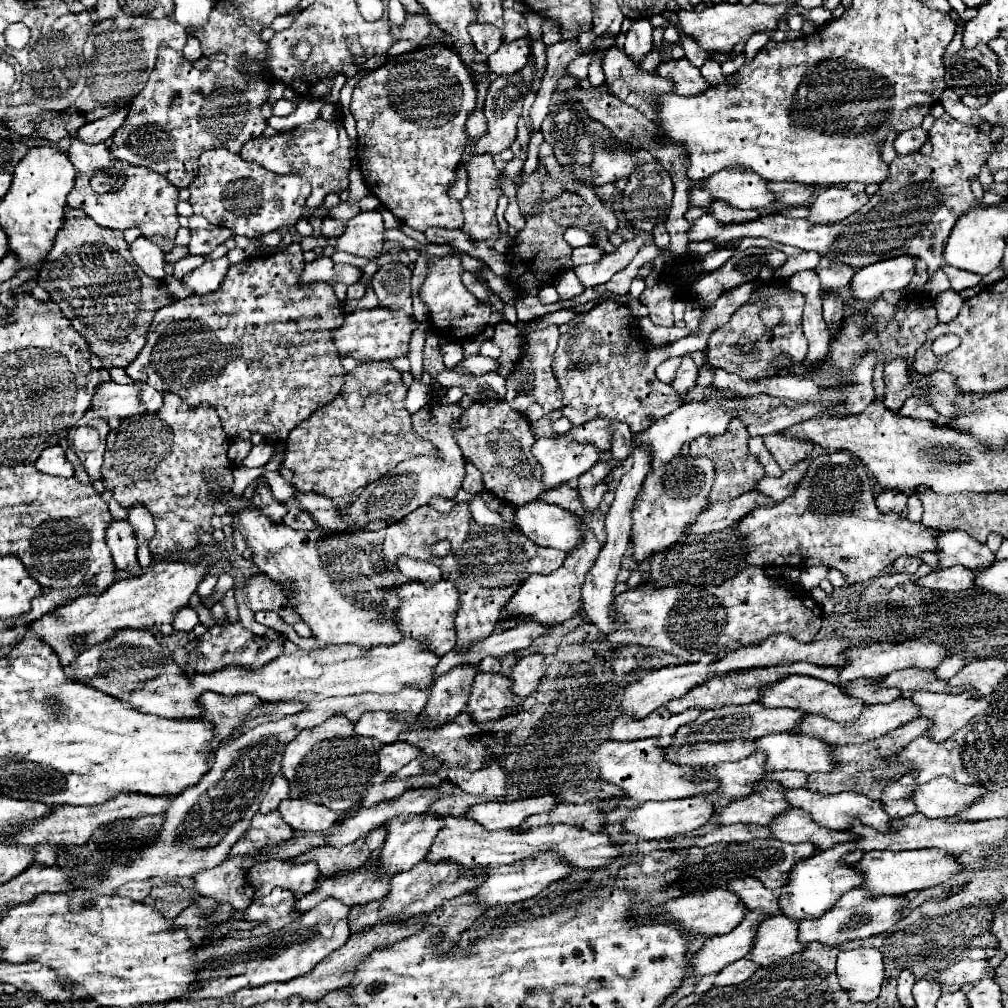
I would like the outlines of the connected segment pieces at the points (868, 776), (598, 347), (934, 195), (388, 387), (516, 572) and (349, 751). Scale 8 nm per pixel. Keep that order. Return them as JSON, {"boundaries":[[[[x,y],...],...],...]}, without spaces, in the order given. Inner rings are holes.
{"boundaries":[[[[916,718],[910,724],[898,726],[892,732],[876,738],[876,740],[868,740],[864,744],[856,744],[856,746],[836,746],[832,750],[832,760],[834,760],[834,768],[830,772],[814,772],[808,774],[808,786],[812,792],[824,792],[824,794],[838,794],[838,792],[856,792],[856,794],[864,794],[870,800],[880,800],[882,790],[886,784],[898,780],[898,776],[910,772],[910,768],[900,766],[900,764],[892,764],[886,762],[886,758],[890,754],[896,754],[900,748],[904,748],[908,742],[912,742],[914,738],[922,736],[928,728],[930,728],[930,720],[926,718]]],[[[746,282],[738,288],[722,292],[712,306],[704,308],[698,332],[688,334],[668,346],[648,346],[638,336],[632,340],[628,306],[612,300],[594,306],[586,312],[582,324],[560,336],[554,352],[552,372],[562,390],[562,416],[566,416],[572,426],[582,426],[596,418],[616,418],[626,422],[632,432],[644,432],[654,420],[674,412],[680,406],[680,396],[672,386],[656,378],[656,366],[668,358],[694,350],[706,350],[706,340],[714,328],[726,324],[730,316],[750,298],[756,286],[758,282]]],[[[942,114],[934,122],[930,136],[934,140],[932,154],[896,156],[888,168],[886,180],[880,184],[880,190],[872,194],[854,216],[848,216],[838,224],[810,224],[808,220],[794,220],[772,214],[772,224],[760,224],[760,234],[754,234],[752,224],[720,224],[712,216],[704,214],[690,224],[690,242],[706,240],[714,244],[726,244],[744,236],[764,236],[800,250],[814,250],[820,256],[828,256],[840,264],[850,264],[856,268],[908,254],[924,258],[930,274],[934,274],[934,270],[944,266],[942,248],[948,240],[950,228],[958,216],[974,206],[970,184],[978,178],[980,168],[984,166],[990,152],[994,152],[996,144],[978,126],[966,126],[948,114]]],[[[390,360],[358,364],[352,372],[344,376],[342,392],[334,402],[316,410],[306,422],[298,424],[286,440],[284,466],[294,472],[294,486],[300,492],[316,492],[320,496],[336,498],[352,494],[356,488],[362,488],[386,472],[390,472],[398,462],[406,460],[412,454],[434,454],[434,444],[422,444],[410,428],[410,414],[404,408],[406,386],[402,384],[400,372],[392,366]]],[[[458,502],[446,513],[435,510],[429,504],[422,505],[396,524],[390,524],[386,528],[382,554],[390,566],[394,566],[400,556],[428,562],[434,560],[442,570],[444,580],[456,584],[460,592],[460,608],[456,612],[456,632],[460,648],[468,648],[474,640],[482,640],[496,630],[500,610],[530,574],[550,574],[560,568],[566,558],[566,552],[540,548],[522,532],[478,526],[468,510],[468,502]],[[434,540],[448,540],[452,544],[452,552],[444,558],[432,556],[428,552],[428,546],[434,544]]],[[[334,716],[316,728],[302,730],[286,746],[280,768],[280,774],[290,782],[290,798],[304,798],[328,806],[334,812],[346,812],[356,806],[364,798],[376,772],[378,754],[374,740],[358,736],[354,724],[344,716]]]]}

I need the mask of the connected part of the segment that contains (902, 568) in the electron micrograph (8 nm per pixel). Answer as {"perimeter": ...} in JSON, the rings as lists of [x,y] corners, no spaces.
{"perimeter":[[[902,556],[898,560],[894,560],[894,566],[890,566],[890,572],[906,572],[906,574],[914,574],[920,566],[920,558],[916,556]]]}

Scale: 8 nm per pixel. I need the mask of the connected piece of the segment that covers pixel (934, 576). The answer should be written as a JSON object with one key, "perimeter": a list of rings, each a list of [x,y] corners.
{"perimeter":[[[962,566],[936,568],[930,574],[926,574],[922,578],[916,578],[914,582],[918,586],[930,588],[930,590],[952,590],[952,592],[960,592],[960,590],[966,590],[966,588],[974,586],[972,572],[968,568],[962,568]]]}

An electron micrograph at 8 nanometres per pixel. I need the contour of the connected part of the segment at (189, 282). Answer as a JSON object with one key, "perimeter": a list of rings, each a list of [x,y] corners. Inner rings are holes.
{"perimeter":[[[220,258],[220,260],[212,260],[212,262],[204,262],[200,268],[192,270],[190,274],[186,274],[182,278],[182,284],[186,288],[190,288],[194,292],[194,296],[206,296],[212,294],[220,288],[220,282],[228,270],[230,262],[228,258]]]}

